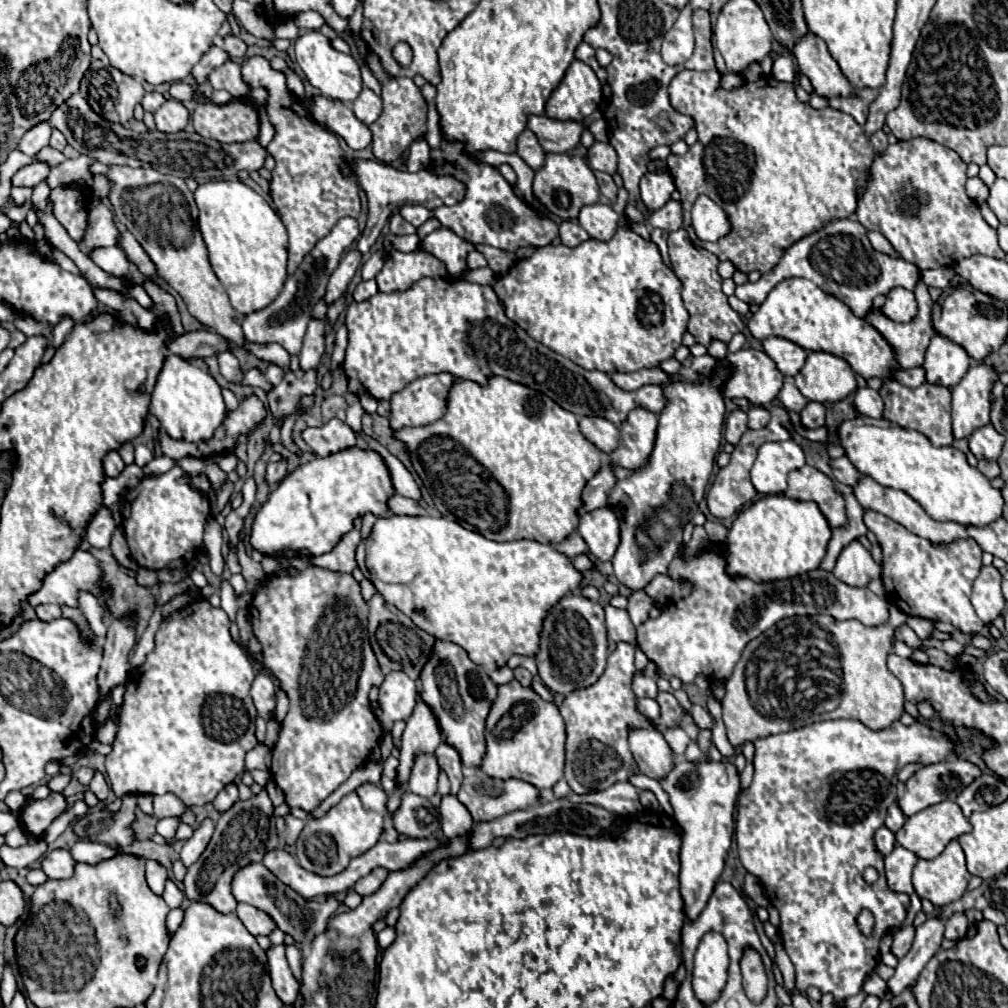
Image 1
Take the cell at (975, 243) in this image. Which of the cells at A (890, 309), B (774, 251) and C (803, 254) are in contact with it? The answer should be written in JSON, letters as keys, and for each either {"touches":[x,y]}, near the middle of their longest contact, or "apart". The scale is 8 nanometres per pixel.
{"A":"apart","B":{"touches":[866,184]},"C":{"touches":[910,261]}}

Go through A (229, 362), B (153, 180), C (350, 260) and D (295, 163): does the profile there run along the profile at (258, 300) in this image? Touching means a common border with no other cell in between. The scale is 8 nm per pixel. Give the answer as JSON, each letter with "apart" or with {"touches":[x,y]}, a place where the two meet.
{"A":"apart","B":{"touches":[209,260]},"C":"apart","D":{"touches":[287,236]}}

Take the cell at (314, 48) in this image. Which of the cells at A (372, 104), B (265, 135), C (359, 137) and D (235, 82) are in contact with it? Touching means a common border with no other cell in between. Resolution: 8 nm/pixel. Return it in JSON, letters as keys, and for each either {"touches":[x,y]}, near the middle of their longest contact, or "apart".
{"A":{"touches":[357,96]},"B":"apart","C":{"touches":[335,98]},"D":"apart"}

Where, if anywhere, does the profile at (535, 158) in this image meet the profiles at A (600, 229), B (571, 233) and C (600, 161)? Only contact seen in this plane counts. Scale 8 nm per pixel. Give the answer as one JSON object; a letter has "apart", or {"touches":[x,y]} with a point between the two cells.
{"A":"apart","B":"apart","C":"apart"}

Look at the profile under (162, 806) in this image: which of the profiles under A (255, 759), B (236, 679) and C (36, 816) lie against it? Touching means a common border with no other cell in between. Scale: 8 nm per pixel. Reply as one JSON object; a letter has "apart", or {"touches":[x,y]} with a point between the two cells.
{"A":"apart","B":{"touches":[176,796]},"C":"apart"}

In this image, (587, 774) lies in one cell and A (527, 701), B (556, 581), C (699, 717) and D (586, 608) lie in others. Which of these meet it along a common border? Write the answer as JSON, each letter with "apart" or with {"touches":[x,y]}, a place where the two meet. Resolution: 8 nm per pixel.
{"A":{"touches":[565,739]},"B":"apart","C":"apart","D":{"touches":[595,682]}}

